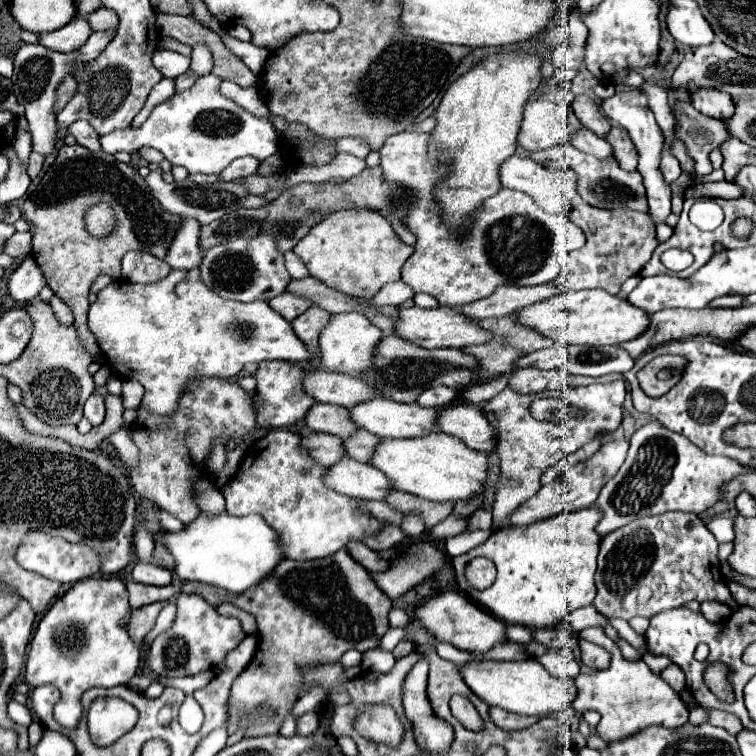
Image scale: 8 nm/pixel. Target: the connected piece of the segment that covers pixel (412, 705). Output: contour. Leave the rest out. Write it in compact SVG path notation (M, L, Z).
M422 656L406 676L404 682L404 708L406 716L414 724L416 742L424 752L442 752L452 742L452 728L444 720L432 714L430 702L426 698L426 676L428 660Z

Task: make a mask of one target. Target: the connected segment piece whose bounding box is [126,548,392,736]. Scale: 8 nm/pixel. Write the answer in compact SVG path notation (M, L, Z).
M342 548L342 550L338 550L336 554L332 554L332 556L326 556L326 558L320 558L320 560L308 560L308 562L294 562L294 560L282 560L258 586L254 586L254 588L250 588L250 590L246 590L246 592L240 592L240 594L234 594L234 592L228 592L228 590L224 590L224 588L218 588L218 586L214 586L214 584L196 584L196 582L182 582L182 586L180 586L180 590L178 588L174 588L172 584L170 586L146 586L146 584L138 584L138 582L126 582L126 588L128 588L128 594L130 594L130 608L132 610L136 610L136 608L142 608L142 606L146 606L146 604L154 604L154 602L166 602L166 600L170 600L170 598L174 598L174 594L178 594L178 592L182 592L182 594L200 594L204 600L208 600L212 606L218 606L218 604L222 604L222 602L232 602L234 606L238 606L238 608L242 608L242 610L246 610L246 612L250 612L250 614L254 614L256 616L256 622L258 622L258 650L256 650L256 654L254 654L254 660L250 662L250 666L234 680L234 684L232 684L232 688L230 688L230 700L228 700L228 706L230 706L230 714L238 714L238 720L240 720L240 716L244 716L244 714L252 714L252 710L258 710L258 708L262 708L262 706L266 706L266 708L270 708L270 716L268 716L268 720L266 722L260 722L260 724L250 724L248 728L246 728L246 736L266 736L266 734L276 734L278 732L278 728L280 728L280 724L282 724L282 720L284 720L284 716L288 716L290 714L290 708L292 708L292 704L296 702L296 692L302 688L302 674L300 674L300 670L304 668L304 666L310 666L310 664L324 664L324 662L338 662L340 658L342 658L342 654L346 652L346 650L358 650L358 652L366 652L366 650L370 650L370 648L376 648L378 644L380 644L380 640L382 640L382 636L386 634L386 630L390 628L388 626L388 612L390 612L390 608L392 608L392 600L374 584L374 580L372 580L372 576L370 576L370 572L366 570L366 568L362 568L360 564L356 564L356 560L352 560L352 556Z

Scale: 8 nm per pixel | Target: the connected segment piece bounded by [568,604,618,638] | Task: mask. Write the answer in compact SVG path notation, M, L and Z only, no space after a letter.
M594 604L584 606L584 608L578 608L578 610L574 610L574 612L568 616L568 628L570 628L574 634L580 632L580 630L584 630L584 628L588 628L588 626L600 626L608 636L612 636L612 638L618 636L618 632L610 626L610 620L604 618L604 616L596 610Z

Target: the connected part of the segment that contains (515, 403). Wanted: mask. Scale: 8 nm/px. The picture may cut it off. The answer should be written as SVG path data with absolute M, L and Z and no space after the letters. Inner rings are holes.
M616 380L610 384L592 384L592 386L580 386L580 388L562 388L562 390L546 390L540 394L518 394L510 388L504 388L496 398L492 398L490 402L480 404L480 410L484 412L484 416L488 418L488 422L499 432L497 452L502 460L502 476L506 480L510 480L512 484L504 484L500 486L500 490L496 492L496 502L494 502L494 528L502 528L510 514L524 504L526 500L530 500L532 496L538 494L540 490L540 476L542 472L556 464L558 460L562 460L566 454L572 454L576 450L580 450L584 444L596 440L596 438L606 438L610 434L614 434L614 430L622 424L624 420L624 412L622 412L622 404L624 404L624 380ZM542 396L554 396L554 398L562 398L572 406L582 408L586 414L580 418L568 418L564 422L540 422L534 420L530 416L530 404L534 398L542 398Z

